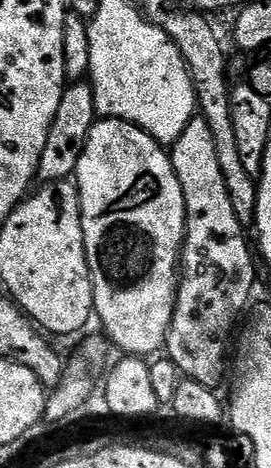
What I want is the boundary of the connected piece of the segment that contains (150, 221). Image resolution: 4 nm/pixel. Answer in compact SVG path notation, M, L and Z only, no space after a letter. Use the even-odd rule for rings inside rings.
M111 117L95 120L92 131L88 135L88 143L84 147L84 155L80 155L80 163L76 167L73 180L80 195L80 211L82 212L82 230L84 231L84 247L90 268L90 278L94 280L94 312L96 321L102 324L101 332L108 338L109 344L114 345L126 355L133 355L143 359L157 354L166 344L166 337L170 334L170 324L174 319L174 308L178 298L178 283L180 280L180 262L182 248L186 243L186 204L184 191L180 187L180 179L170 161L170 153L148 135L140 127L127 121L117 121Z

